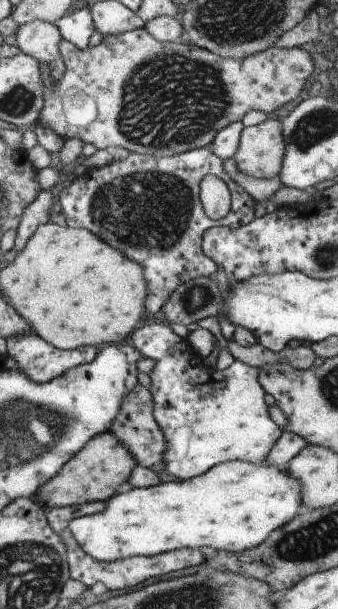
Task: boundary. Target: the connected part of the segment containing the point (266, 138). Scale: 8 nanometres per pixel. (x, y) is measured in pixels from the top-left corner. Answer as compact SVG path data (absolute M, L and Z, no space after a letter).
M267 119L258 125L245 127L240 149L233 159L245 174L271 180L282 173L286 152L283 123Z

